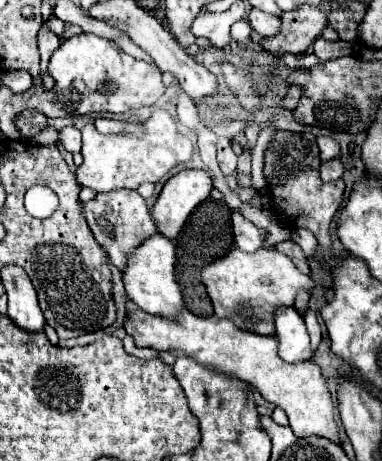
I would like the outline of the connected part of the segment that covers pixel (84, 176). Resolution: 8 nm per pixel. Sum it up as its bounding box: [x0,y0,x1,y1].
[76,109,194,191]

